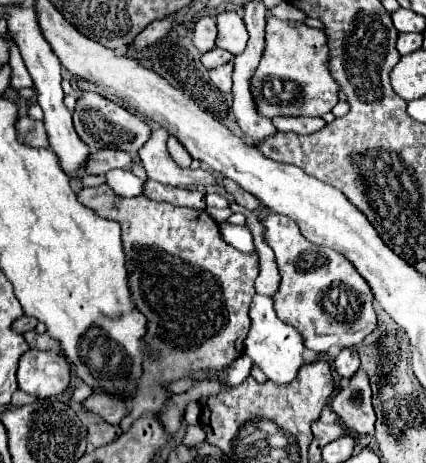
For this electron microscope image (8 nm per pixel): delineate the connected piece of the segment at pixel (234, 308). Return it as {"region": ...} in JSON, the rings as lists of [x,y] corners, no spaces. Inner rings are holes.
{"region":[[[110,186],[82,188],[78,200],[96,210],[106,220],[116,220],[122,226],[122,246],[126,254],[126,270],[130,294],[136,308],[148,320],[148,334],[144,336],[146,356],[144,374],[140,378],[140,390],[132,398],[130,418],[136,420],[146,412],[158,412],[160,406],[172,396],[162,388],[166,382],[192,376],[196,370],[214,368],[220,370],[236,360],[244,350],[244,338],[250,328],[248,306],[254,296],[254,280],[258,276],[258,256],[242,254],[222,240],[218,224],[204,212],[192,208],[176,208],[166,202],[154,202],[148,198],[122,198],[114,194]]]}

